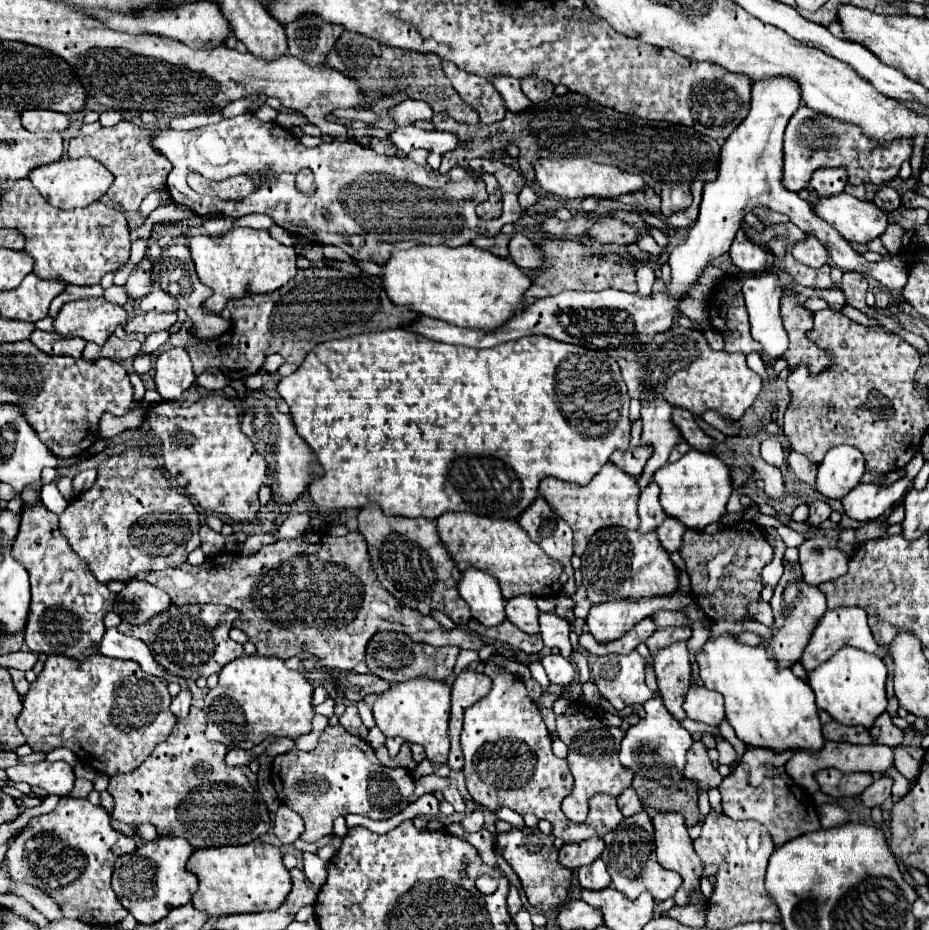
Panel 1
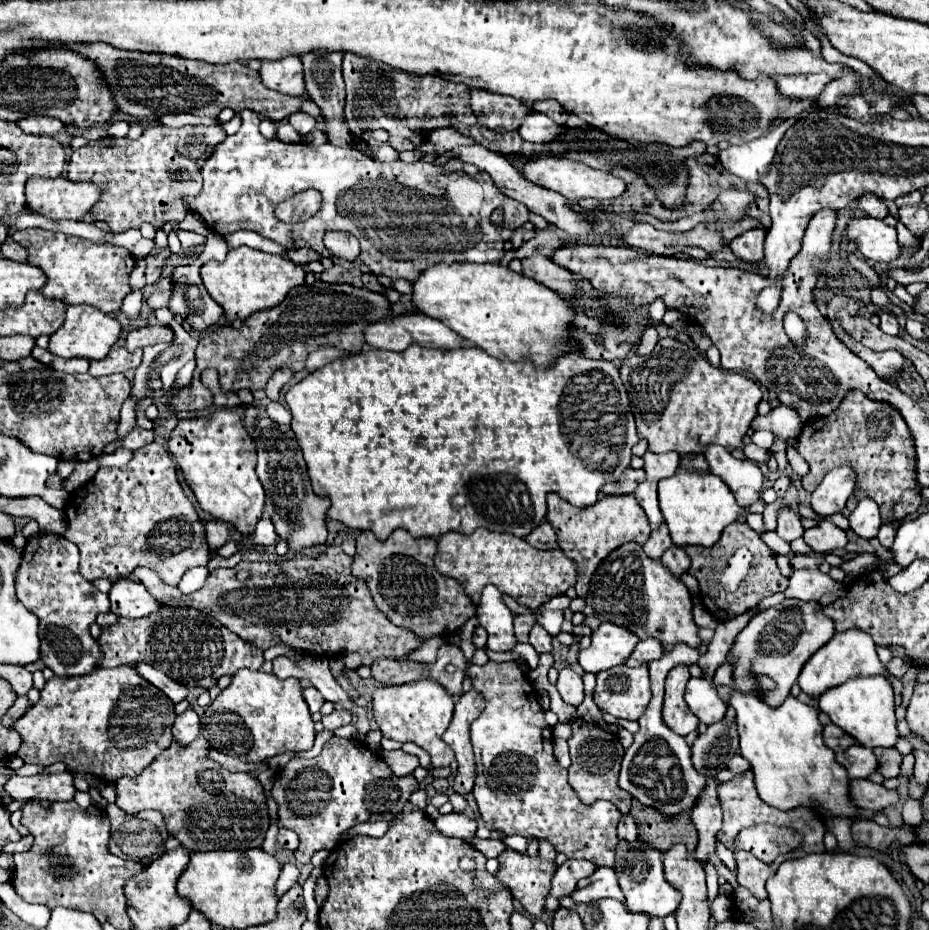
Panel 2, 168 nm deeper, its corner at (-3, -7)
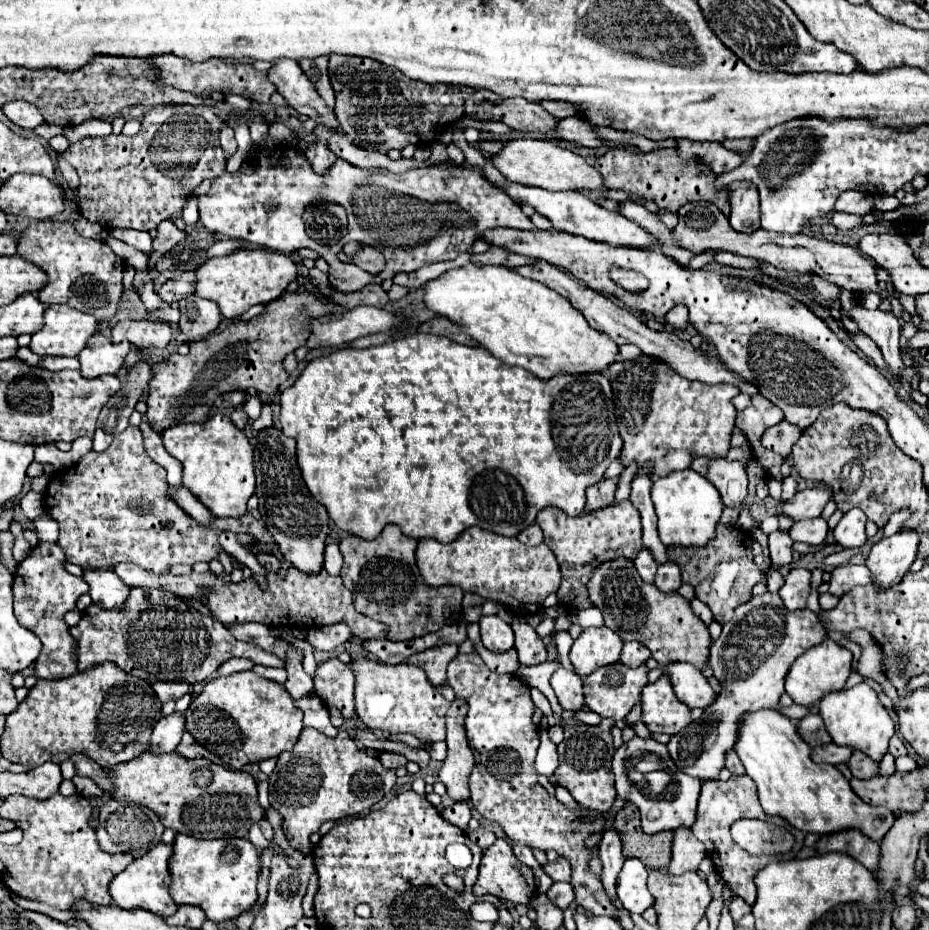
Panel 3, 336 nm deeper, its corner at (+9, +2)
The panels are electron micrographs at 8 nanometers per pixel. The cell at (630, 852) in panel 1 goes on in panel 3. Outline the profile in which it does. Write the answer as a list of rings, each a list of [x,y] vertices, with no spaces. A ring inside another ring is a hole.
[[[625,859],[617,877],[617,897],[629,913],[643,913],[647,907],[653,907],[655,897],[647,889],[647,867],[641,859]]]

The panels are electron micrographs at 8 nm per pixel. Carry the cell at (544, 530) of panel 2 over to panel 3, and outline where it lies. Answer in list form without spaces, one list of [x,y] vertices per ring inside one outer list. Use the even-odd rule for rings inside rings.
[[[531,523],[525,531],[521,531],[517,535],[517,539],[521,543],[525,543],[525,545],[539,545],[543,541],[543,531],[541,531],[541,527],[537,523]]]

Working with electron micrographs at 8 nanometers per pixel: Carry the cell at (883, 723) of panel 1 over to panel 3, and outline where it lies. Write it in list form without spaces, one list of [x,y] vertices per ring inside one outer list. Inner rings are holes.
[[[853,751],[847,765],[849,765],[853,777],[857,777],[857,779],[871,779],[871,777],[879,775],[879,761],[873,761],[863,751]]]

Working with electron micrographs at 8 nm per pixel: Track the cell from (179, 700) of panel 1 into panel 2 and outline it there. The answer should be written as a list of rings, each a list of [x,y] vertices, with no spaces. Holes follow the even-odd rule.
[[[189,708],[187,712],[183,712],[183,714],[179,714],[175,718],[173,738],[175,738],[175,742],[187,746],[187,744],[191,744],[199,736],[199,728],[201,728],[199,716],[197,716],[197,712],[193,708]]]

